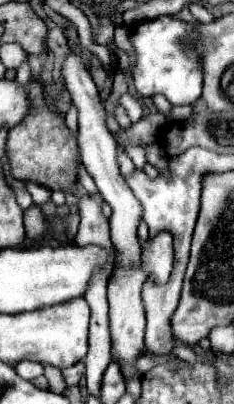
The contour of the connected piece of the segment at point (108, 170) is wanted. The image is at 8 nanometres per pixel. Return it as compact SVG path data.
M68 55L64 63L64 81L66 89L72 95L72 103L78 107L78 145L82 163L88 171L88 175L94 179L102 199L112 207L110 215L110 239L112 245L118 251L118 263L112 271L112 277L108 281L108 303L110 303L110 333L112 333L112 355L120 359L120 367L124 377L138 375L138 371L130 365L136 357L140 357L140 351L144 347L144 311L142 311L142 285L146 281L146 273L140 267L140 239L138 239L138 225L142 221L142 207L126 181L120 175L118 161L116 161L116 141L114 135L106 127L106 111L100 103L98 89L88 73L88 69L80 63L76 55Z

